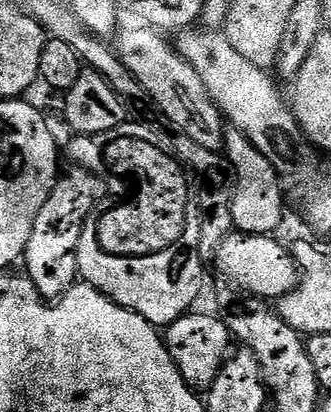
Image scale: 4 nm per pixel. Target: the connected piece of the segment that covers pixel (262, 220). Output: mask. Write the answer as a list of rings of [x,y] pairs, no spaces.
[[[232,131],[226,137],[226,156],[228,164],[232,166],[234,174],[234,192],[232,195],[232,223],[242,233],[267,233],[275,234],[276,228],[284,221],[284,205],[286,206],[286,194],[280,183],[280,176],[276,169],[250,143],[245,133]]]

